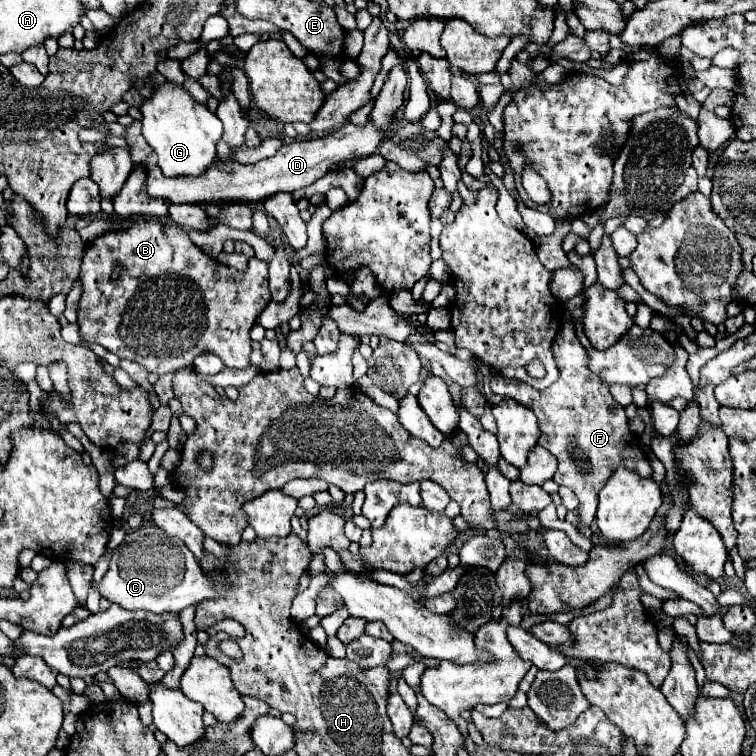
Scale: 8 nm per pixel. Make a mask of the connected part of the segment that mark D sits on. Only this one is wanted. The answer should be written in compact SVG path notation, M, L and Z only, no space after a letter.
M371 116L367 126L355 126L345 122L339 130L311 140L297 140L285 144L275 156L259 160L255 164L239 164L239 162L213 162L199 176L175 176L165 178L159 166L147 166L147 190L151 196L167 198L175 204L205 204L205 202L231 202L231 204L259 204L267 196L275 192L295 192L305 186L311 186L315 180L325 176L333 166L347 162L351 158L365 158L377 152L385 130L377 130L371 124Z

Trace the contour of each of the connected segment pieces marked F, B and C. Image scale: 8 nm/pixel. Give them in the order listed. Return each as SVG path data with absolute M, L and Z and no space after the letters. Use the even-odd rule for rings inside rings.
M569 318L567 322L563 322L559 334L555 336L553 354L559 366L559 378L547 390L535 390L531 386L525 386L523 382L499 376L491 378L489 388L493 394L513 398L533 410L541 428L539 444L545 446L559 462L553 480L573 490L573 494L579 498L581 514L577 526L589 526L595 520L599 490L619 466L625 466L643 478L651 476L651 466L645 452L635 446L637 438L629 430L625 408L613 400L609 386L593 376L587 368L587 350L581 346Z
M139 220L129 230L107 232L95 238L85 250L79 278L83 282L83 296L77 324L83 342L101 344L119 358L137 362L159 376L191 366L195 356L203 352L219 356L229 368L247 368L252 352L249 330L271 302L267 262L251 258L249 268L239 272L201 252L181 228L163 230L155 220ZM117 266L121 266L121 274L113 278Z
M141 526L127 532L125 540L113 550L111 566L101 582L91 582L101 598L121 606L123 610L149 612L181 612L207 598L215 598L225 590L221 572L205 574L193 552L179 540L163 534L157 526Z

